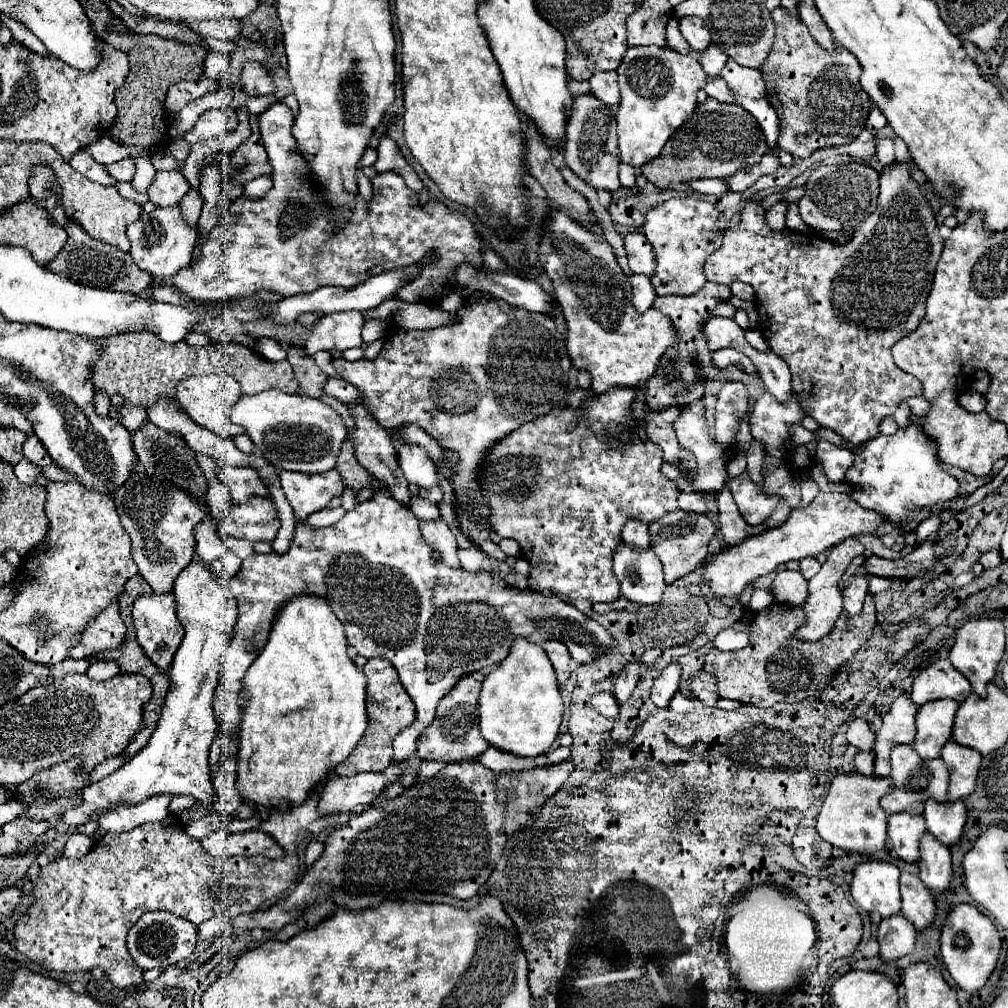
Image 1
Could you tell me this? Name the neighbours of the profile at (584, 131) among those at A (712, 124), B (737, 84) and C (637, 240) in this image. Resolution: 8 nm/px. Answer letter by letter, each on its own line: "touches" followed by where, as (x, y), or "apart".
A: apart
B: apart
C: apart

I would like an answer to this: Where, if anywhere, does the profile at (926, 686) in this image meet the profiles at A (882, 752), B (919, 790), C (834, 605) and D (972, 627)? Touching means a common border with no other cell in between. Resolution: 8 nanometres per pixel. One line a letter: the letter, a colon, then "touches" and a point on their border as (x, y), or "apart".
A: touches (914, 703)
B: apart
C: apart
D: touches (961, 673)

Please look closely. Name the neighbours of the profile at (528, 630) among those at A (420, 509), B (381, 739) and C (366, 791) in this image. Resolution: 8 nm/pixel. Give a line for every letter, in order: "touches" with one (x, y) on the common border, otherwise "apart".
A: touches (415, 515)
B: touches (405, 691)
C: touches (399, 764)

